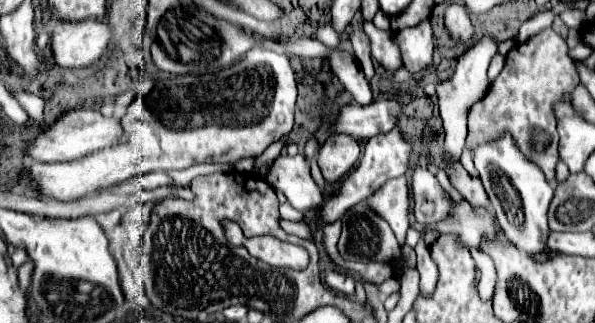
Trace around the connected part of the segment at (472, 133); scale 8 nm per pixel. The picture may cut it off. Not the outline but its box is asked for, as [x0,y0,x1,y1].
[467,29,579,183]

